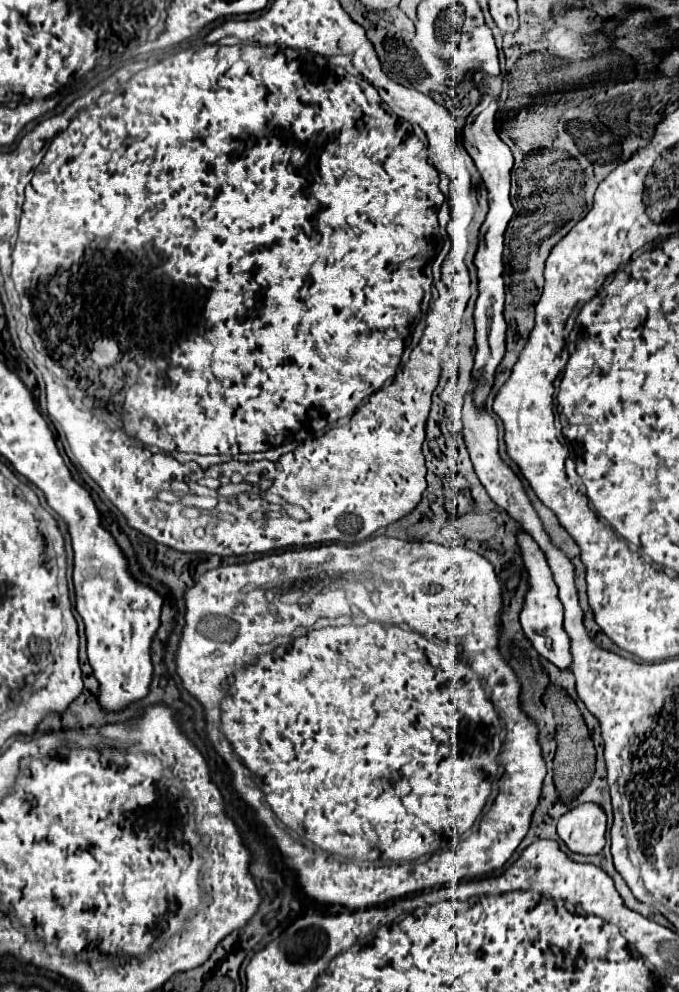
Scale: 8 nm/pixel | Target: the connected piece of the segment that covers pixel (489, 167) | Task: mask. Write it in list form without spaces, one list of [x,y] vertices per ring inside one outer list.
[[[483,95],[479,105],[471,111],[467,117],[465,129],[463,129],[463,145],[471,159],[475,161],[487,191],[489,191],[489,213],[479,229],[479,249],[475,253],[475,267],[479,273],[479,297],[475,303],[475,341],[477,341],[477,353],[475,353],[475,367],[473,367],[473,381],[477,383],[475,389],[475,401],[479,405],[485,405],[485,399],[493,387],[495,369],[501,363],[505,355],[505,331],[507,323],[503,319],[503,301],[505,301],[505,281],[503,281],[503,235],[507,229],[507,223],[511,221],[515,209],[509,201],[509,179],[513,169],[513,155],[511,149],[499,139],[497,127],[495,127],[495,113],[497,113],[497,101],[491,95]]]

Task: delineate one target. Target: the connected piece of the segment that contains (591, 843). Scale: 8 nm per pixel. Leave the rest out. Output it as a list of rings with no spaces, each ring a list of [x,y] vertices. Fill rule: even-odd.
[[[583,803],[565,813],[557,823],[557,833],[573,853],[597,855],[605,847],[607,819],[599,805]]]

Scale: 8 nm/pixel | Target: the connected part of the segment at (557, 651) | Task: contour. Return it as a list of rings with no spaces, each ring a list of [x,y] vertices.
[[[519,531],[519,545],[523,553],[525,567],[529,571],[529,591],[525,595],[525,607],[521,611],[521,627],[525,637],[533,643],[535,651],[557,665],[559,669],[569,669],[571,667],[571,651],[569,651],[569,635],[563,629],[563,609],[561,601],[557,601],[557,585],[553,581],[553,575],[547,567],[547,561],[541,553],[541,549],[535,545],[527,533]]]

